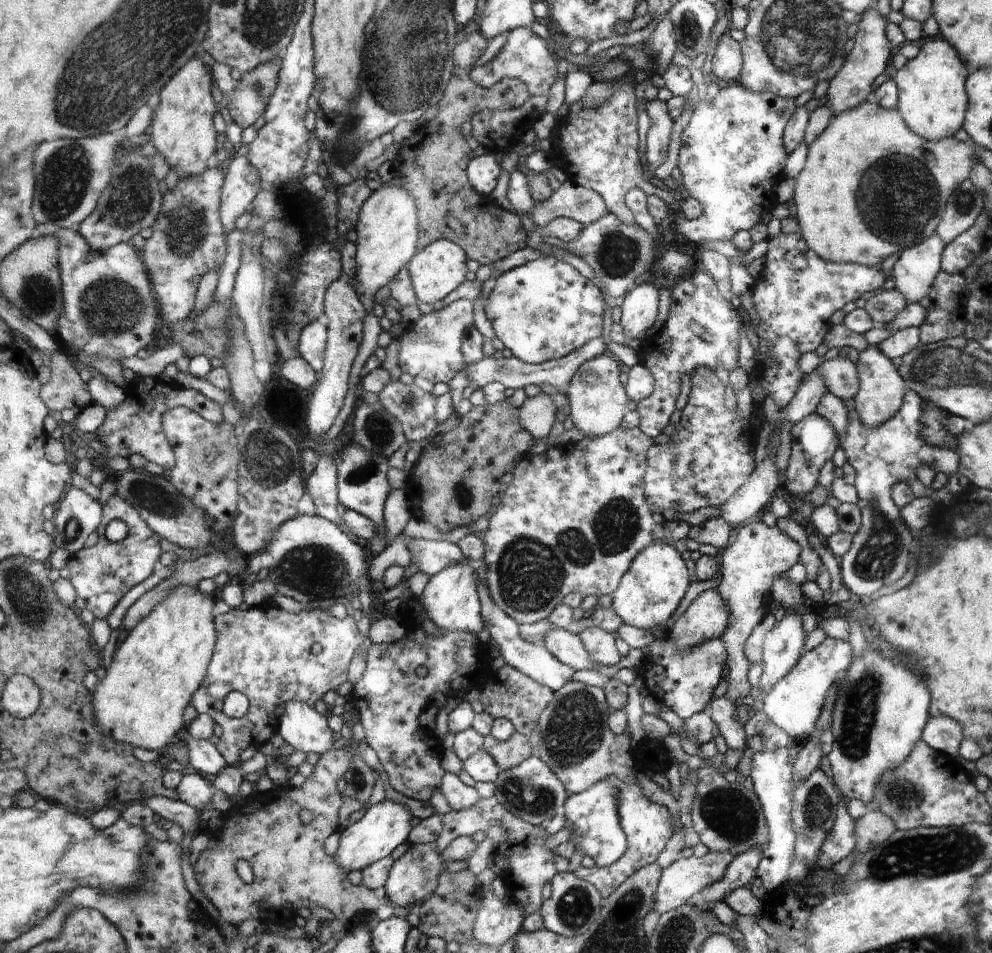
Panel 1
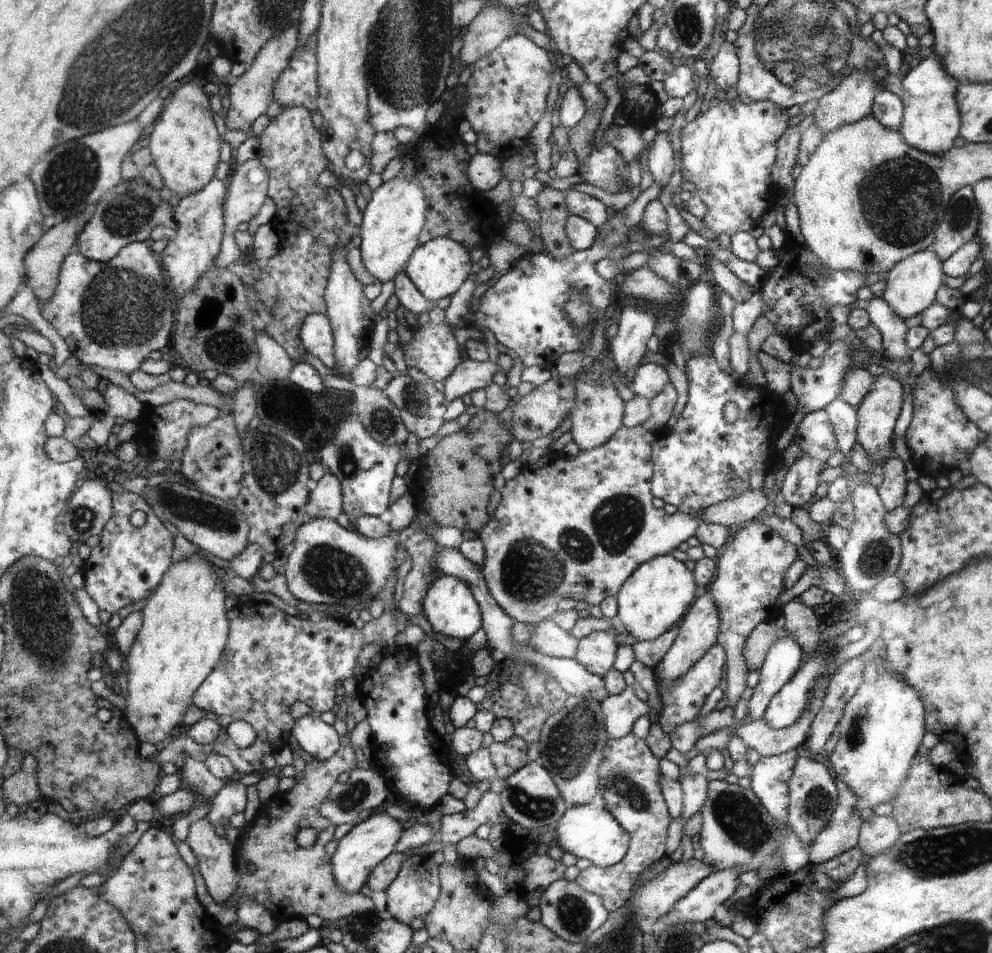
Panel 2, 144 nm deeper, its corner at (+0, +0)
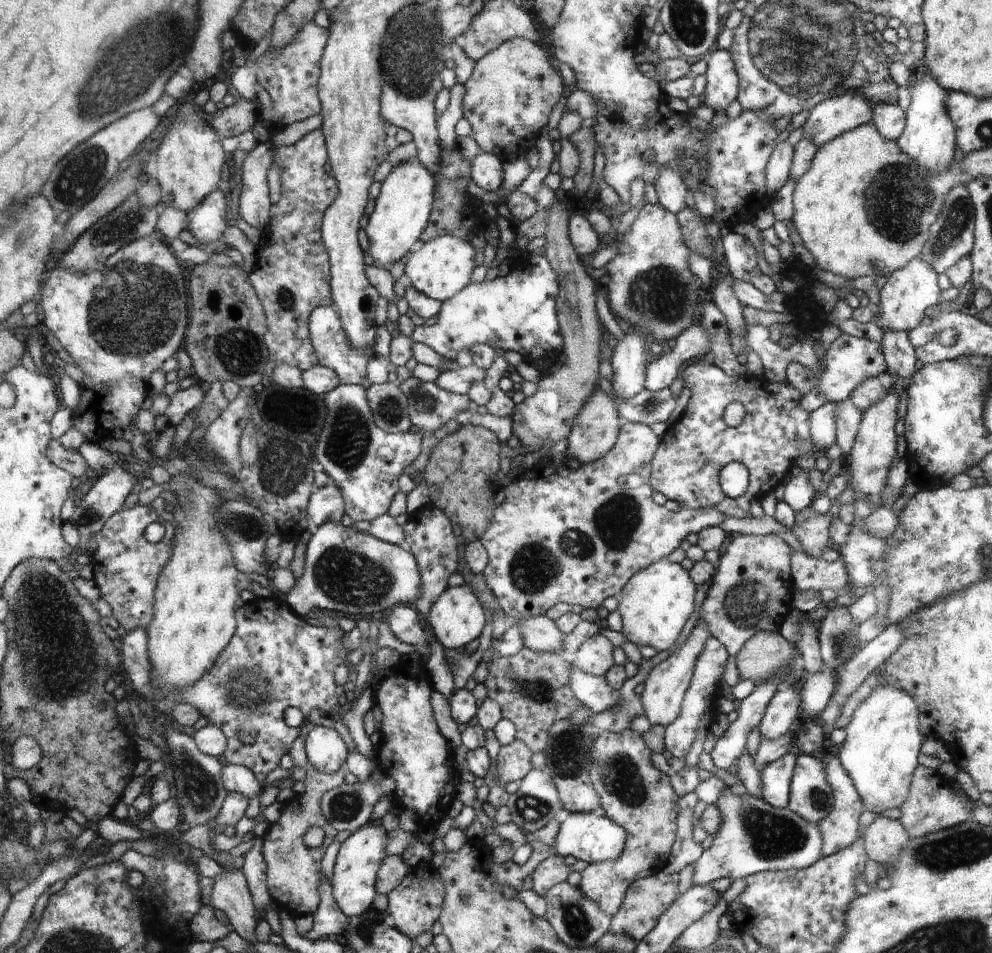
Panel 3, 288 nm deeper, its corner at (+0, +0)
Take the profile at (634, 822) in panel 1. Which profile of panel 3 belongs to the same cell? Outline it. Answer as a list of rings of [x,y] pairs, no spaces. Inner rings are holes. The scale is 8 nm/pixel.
[[[631,730],[623,734],[601,732],[595,740],[593,752],[595,766],[591,768],[591,786],[595,786],[605,818],[611,818],[627,832],[627,844],[619,860],[589,864],[581,872],[579,890],[591,898],[611,918],[623,906],[631,882],[661,872],[667,866],[669,846],[675,838],[675,794],[667,782],[667,774],[661,774],[653,764],[653,754],[643,744],[643,736]]]

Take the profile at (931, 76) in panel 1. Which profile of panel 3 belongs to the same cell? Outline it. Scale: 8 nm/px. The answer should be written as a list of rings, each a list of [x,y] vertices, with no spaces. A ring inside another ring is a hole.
[[[923,66],[907,78],[905,88],[909,90],[909,108],[905,110],[905,128],[897,138],[903,154],[923,162],[935,172],[949,168],[957,140],[953,140],[953,122],[947,116],[947,90],[943,90]]]

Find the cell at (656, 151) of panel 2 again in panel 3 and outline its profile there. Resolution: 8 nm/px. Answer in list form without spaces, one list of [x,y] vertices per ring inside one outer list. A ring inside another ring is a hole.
[[[661,168],[657,174],[657,180],[653,182],[655,194],[657,194],[657,204],[663,206],[663,210],[677,214],[681,208],[685,208],[685,184],[677,170],[671,168]]]

